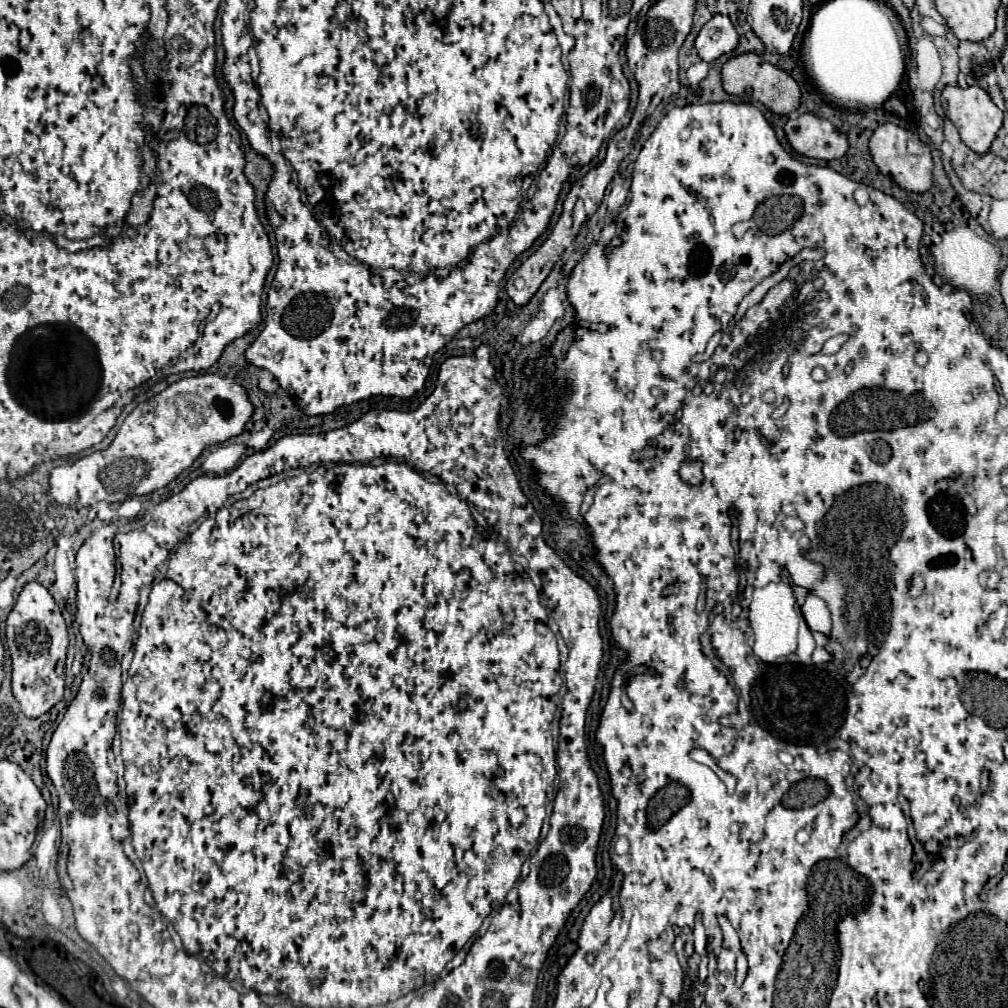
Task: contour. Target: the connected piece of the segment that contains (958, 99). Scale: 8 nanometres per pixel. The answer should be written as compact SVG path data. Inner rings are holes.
M949 85L949 87L943 89L943 99L947 101L947 117L957 127L957 131L961 135L961 141L979 155L987 153L995 135L997 135L997 131L1003 125L1003 111L991 101L987 91L983 91L981 87L961 89L959 85L955 85L955 87Z

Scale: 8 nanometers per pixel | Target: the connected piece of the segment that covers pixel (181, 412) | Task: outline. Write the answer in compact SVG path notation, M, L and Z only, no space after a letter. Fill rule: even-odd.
M213 373L181 379L169 385L159 395L155 395L155 401L157 405L153 409L143 411L143 405L139 405L131 415L127 415L121 429L117 431L117 437L107 449L95 451L87 457L77 459L73 465L61 465L51 471L51 495L57 503L69 505L73 509L87 507L99 501L121 503L131 495L147 495L161 487L167 487L183 469L187 469L203 453L203 449L237 437L243 431L249 417L253 415L253 403L247 395L247 389L231 377Z

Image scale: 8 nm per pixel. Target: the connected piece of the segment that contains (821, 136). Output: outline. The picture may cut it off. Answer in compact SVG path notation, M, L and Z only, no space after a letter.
M805 113L799 119L789 119L785 123L785 135L791 147L811 159L841 159L847 149L847 137L831 121Z

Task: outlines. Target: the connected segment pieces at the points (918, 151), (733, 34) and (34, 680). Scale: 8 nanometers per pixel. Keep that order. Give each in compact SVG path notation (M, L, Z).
M893 123L879 125L869 141L869 151L871 151L873 163L877 165L877 169L883 175L891 177L901 189L925 193L931 187L931 169L933 169L931 149L925 143L921 143L917 135L911 135L907 129L893 125Z
M713 15L695 39L695 49L705 63L731 53L739 43L739 35L727 15Z
M37 581L23 587L13 611L7 617L7 647L13 661L13 695L27 717L41 717L63 697L65 661L69 635L59 605Z

